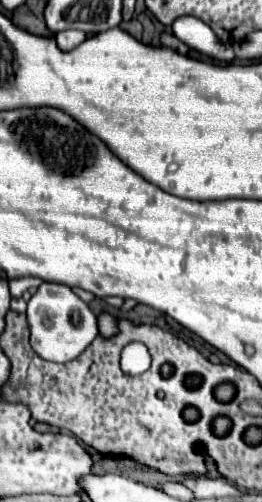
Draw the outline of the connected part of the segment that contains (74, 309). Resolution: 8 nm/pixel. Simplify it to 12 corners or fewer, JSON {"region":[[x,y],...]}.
{"region":[[64,284],[28,302],[30,344],[48,362],[78,358],[94,312]]}

